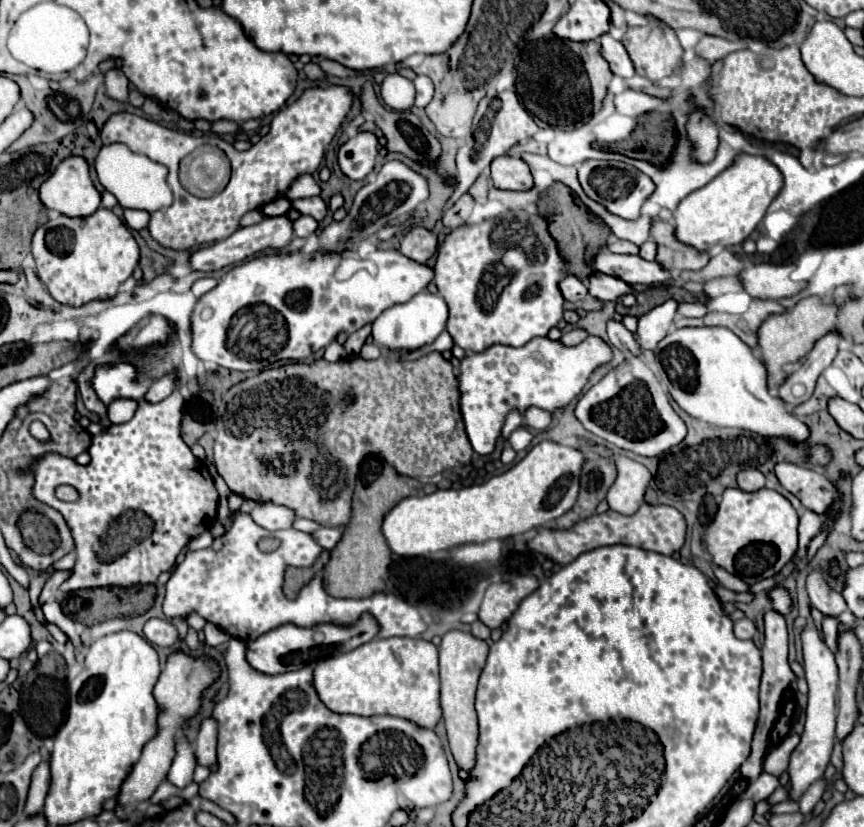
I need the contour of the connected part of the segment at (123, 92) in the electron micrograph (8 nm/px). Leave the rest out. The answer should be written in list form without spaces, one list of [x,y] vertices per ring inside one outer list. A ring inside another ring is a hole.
[[[114,68],[106,72],[106,92],[108,96],[116,100],[126,100],[128,98],[128,78],[122,70]]]

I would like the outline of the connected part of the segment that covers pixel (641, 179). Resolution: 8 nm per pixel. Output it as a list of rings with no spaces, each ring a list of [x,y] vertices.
[[[586,160],[578,168],[578,180],[588,198],[602,204],[610,214],[616,214],[626,220],[636,220],[640,216],[642,202],[654,192],[652,180],[624,162],[608,162],[608,160]]]

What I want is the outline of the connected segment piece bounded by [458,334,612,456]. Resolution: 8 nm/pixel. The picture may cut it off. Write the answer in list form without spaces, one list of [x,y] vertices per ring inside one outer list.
[[[590,334],[578,346],[564,346],[560,340],[534,338],[522,348],[494,344],[484,352],[466,354],[460,360],[458,392],[460,412],[466,434],[476,454],[492,454],[506,416],[512,410],[524,414],[530,406],[542,408],[550,414],[564,410],[586,386],[592,372],[612,360],[612,348],[600,338]]]

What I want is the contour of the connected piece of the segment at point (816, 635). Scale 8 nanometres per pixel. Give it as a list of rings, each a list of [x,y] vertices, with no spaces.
[[[808,622],[802,628],[802,656],[804,656],[804,672],[806,672],[806,682],[808,682],[808,708],[806,708],[806,724],[804,724],[804,732],[800,738],[800,744],[794,748],[792,756],[790,756],[790,764],[788,764],[788,798],[798,802],[802,798],[802,794],[808,790],[810,784],[814,784],[816,780],[822,778],[828,762],[830,762],[830,754],[832,754],[832,746],[834,746],[834,726],[836,726],[836,690],[838,690],[838,668],[836,668],[836,660],[834,660],[834,652],[824,644],[818,628]]]

